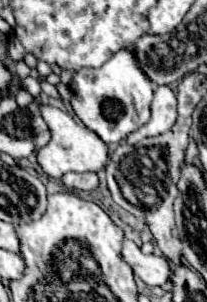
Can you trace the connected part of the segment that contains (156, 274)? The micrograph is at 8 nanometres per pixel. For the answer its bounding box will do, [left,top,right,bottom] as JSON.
[122,239,172,285]

